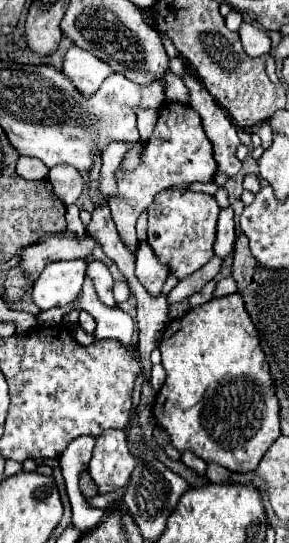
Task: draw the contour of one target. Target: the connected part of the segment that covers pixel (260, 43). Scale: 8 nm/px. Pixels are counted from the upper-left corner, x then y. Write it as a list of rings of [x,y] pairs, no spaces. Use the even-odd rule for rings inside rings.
[[[243,22],[241,28],[239,28],[239,34],[241,34],[243,48],[245,48],[245,52],[247,52],[249,56],[255,58],[255,56],[267,54],[267,52],[271,50],[271,40],[269,40],[269,36],[267,36],[263,30],[255,28],[253,24]]]

